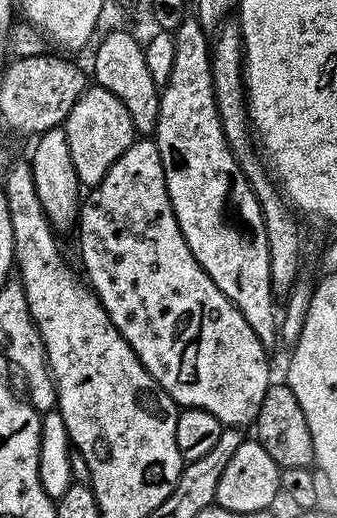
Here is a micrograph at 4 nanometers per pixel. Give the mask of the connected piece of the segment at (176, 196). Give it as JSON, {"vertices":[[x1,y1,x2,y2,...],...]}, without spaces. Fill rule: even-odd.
{"vertices":[[184,17,179,27,173,31,175,38,175,55,170,55,171,75,159,95,159,119,155,125,153,140,161,152,161,168,165,168,165,188,169,192,169,200,173,204,173,212,177,216,177,224,181,228,181,236,185,236,185,244,189,244,189,252,205,268,209,280,225,292,225,296,245,316,245,324,257,332,261,344,274,347,280,337,281,322,275,318,275,294,271,285,269,272,269,244,265,236,263,213,259,201,251,191,247,178,241,172,233,152,227,147,225,132,219,123,219,113,215,103,213,88,213,72,211,71,211,51,209,49,208,31,201,28,198,18]]}

